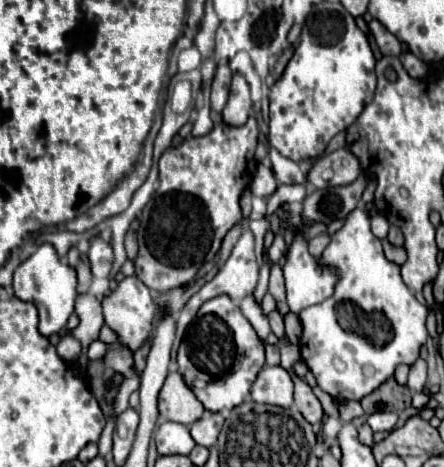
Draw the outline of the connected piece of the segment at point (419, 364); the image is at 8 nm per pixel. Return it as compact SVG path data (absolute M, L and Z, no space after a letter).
M419 358L419 360L411 366L407 386L409 386L411 390L421 392L421 390L423 390L423 386L425 386L425 380L427 380L427 362L425 362L423 358Z

